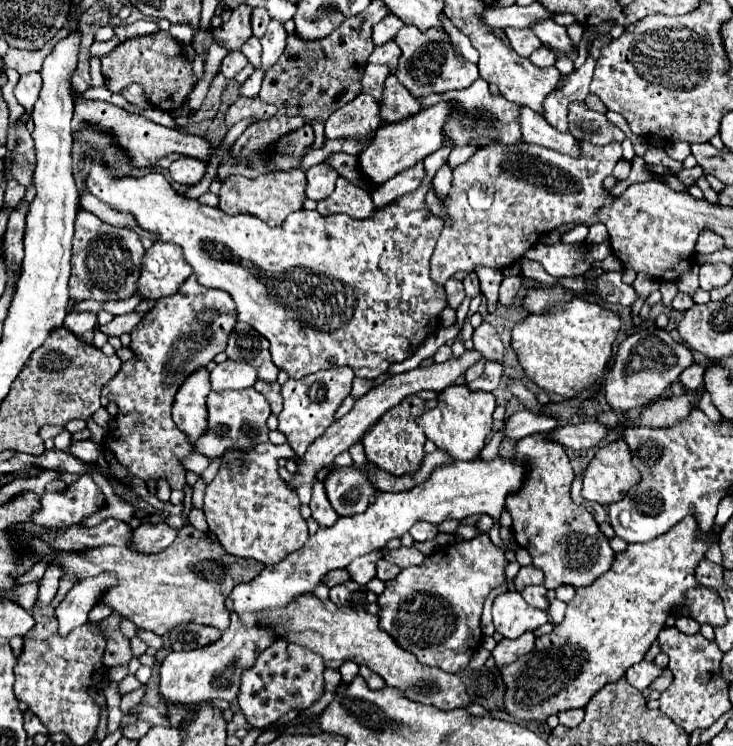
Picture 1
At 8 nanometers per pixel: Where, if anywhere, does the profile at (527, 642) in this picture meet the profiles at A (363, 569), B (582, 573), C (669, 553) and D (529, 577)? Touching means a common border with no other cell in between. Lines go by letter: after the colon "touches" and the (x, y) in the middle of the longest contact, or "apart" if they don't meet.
A: apart
B: apart
C: touches (521, 655)
D: apart

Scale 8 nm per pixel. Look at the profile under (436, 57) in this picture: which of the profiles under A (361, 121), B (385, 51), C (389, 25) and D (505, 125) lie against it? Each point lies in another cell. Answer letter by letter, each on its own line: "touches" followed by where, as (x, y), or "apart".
A: apart
B: touches (399, 55)
C: touches (397, 33)
D: touches (450, 91)

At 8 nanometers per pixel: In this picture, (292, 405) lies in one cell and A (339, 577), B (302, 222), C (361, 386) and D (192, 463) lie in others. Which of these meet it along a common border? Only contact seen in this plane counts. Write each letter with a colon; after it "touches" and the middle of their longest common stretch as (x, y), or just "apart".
A: apart
B: touches (326, 369)
C: touches (351, 385)
D: apart

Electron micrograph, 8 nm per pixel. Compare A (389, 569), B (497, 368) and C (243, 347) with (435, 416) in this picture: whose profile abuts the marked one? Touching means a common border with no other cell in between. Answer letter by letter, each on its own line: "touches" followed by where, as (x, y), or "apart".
A: apart
B: touches (478, 389)
C: apart

